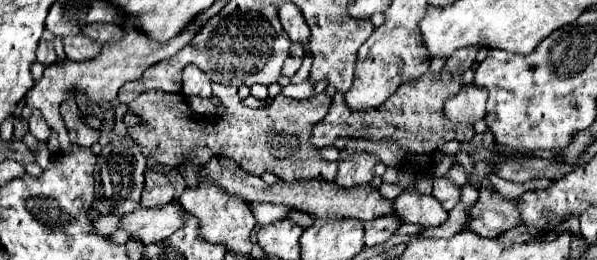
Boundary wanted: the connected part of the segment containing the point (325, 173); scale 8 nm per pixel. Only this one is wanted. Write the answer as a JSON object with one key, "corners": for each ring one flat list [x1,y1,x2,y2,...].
{"corners":[[213,84,213,96,219,98,221,110,215,116,203,116,195,114,181,94,147,90,127,104,129,114,139,116,143,122,143,126,127,126,129,136,139,146,143,146,145,152,159,164,179,166,181,160,193,152,195,146,209,146,215,156,235,160,245,172,253,176,271,172,285,182,311,178,335,180,337,162,323,160,319,148,309,142,315,122,321,122,331,106,331,96,321,92,305,100,295,100,279,94,271,102,271,106,263,110,245,106,237,94,237,88,233,86]]}

